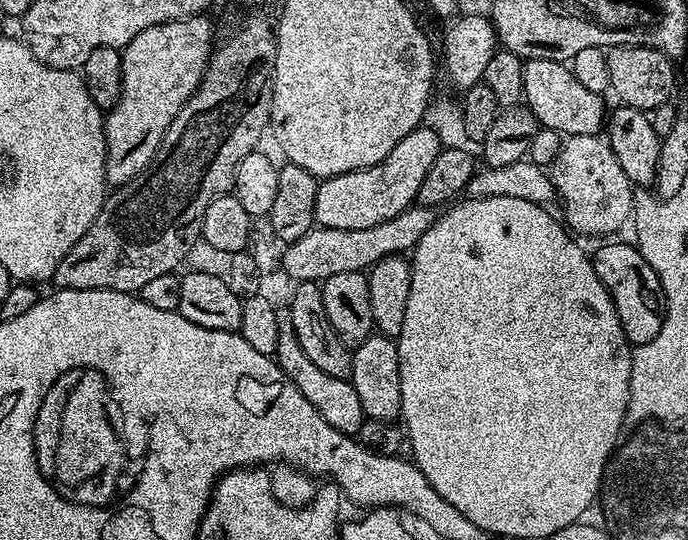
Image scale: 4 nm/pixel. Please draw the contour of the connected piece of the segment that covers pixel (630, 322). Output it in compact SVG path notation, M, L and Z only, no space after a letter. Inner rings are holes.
M612 242L601 243L604 245L596 253L594 251L591 253L592 265L602 282L602 286L606 286L606 290L618 310L618 318L622 322L622 330L626 334L629 344L633 346L645 344L654 338L658 338L658 330L662 330L662 322L664 321L664 291L658 282L658 274L654 274L654 270L650 270L650 262L646 262L646 258L642 258L642 254L636 249L635 243L608 243Z

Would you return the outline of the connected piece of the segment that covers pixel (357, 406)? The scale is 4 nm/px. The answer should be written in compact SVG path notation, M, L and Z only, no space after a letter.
M287 314L280 316L280 337L274 359L286 374L286 378L290 378L290 382L294 382L298 390L306 394L310 406L314 406L314 410L318 410L318 414L322 414L322 418L326 418L326 422L334 426L334 430L347 436L356 436L359 433L366 417L362 410L362 402L358 399L358 390L354 390L351 380L330 378L330 374L318 370L318 366L314 366L314 362L310 362L310 358L302 354L302 350L296 345L296 335L292 333L292 323Z

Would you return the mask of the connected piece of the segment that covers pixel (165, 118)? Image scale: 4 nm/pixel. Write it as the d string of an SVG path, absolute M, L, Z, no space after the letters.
M201 14L150 26L123 47L120 61L124 77L120 94L104 117L109 185L121 186L134 179L140 165L153 150L158 150L164 129L174 122L178 110L196 93L214 47L212 24L206 17Z

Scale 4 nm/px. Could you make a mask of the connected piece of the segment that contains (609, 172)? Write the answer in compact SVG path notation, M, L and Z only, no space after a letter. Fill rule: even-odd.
M603 135L567 137L560 145L558 158L550 165L550 175L556 187L558 204L564 207L563 223L577 237L608 238L611 232L618 231L627 220L629 223L633 219L634 186L630 178L626 178L626 170L622 170L618 158L614 158L614 150Z

